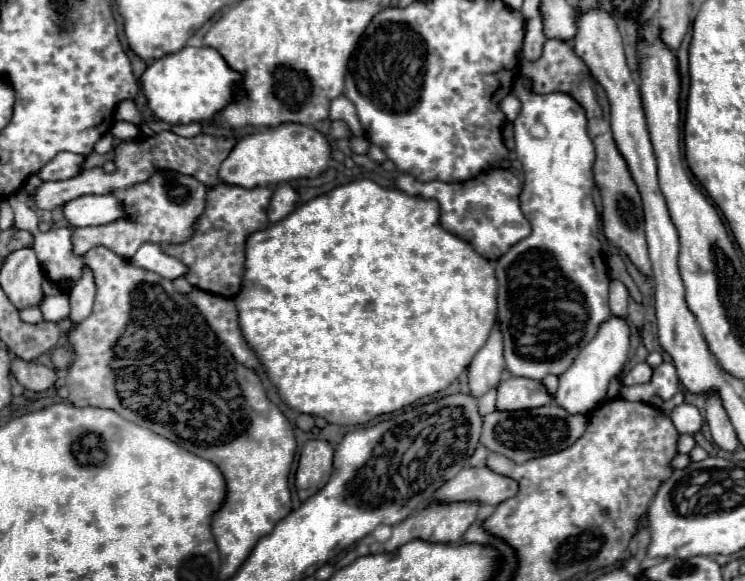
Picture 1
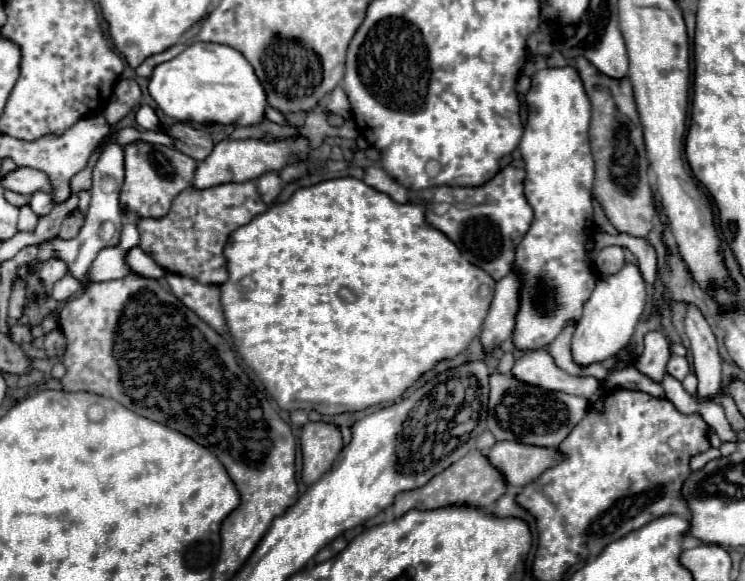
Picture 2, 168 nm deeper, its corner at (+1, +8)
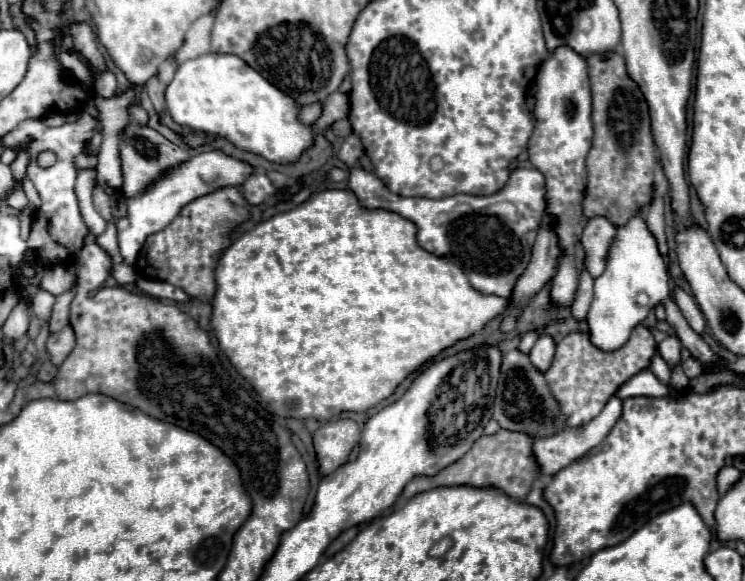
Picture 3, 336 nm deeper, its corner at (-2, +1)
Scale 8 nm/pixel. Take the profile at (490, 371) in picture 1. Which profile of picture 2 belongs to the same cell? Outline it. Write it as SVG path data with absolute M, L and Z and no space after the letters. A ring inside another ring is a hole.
M509 272L503 280L497 282L489 314L483 322L481 342L487 350L497 348L503 340L511 336L515 328L517 310L519 310L519 276L515 276L515 272Z

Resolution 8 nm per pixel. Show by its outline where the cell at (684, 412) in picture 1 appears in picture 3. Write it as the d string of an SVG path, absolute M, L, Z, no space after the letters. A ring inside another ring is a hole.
M656 355L656 357L652 359L652 363L650 363L650 371L652 371L664 385L670 383L670 367L666 365L666 361L664 361L660 355Z

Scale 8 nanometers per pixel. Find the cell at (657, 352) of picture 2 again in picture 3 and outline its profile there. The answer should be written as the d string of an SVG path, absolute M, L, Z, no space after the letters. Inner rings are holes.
M670 335L670 337L666 337L662 343L658 343L658 355L660 355L670 367L674 367L674 365L680 363L680 349L682 349L682 345L680 345L678 337L674 337L674 335Z

